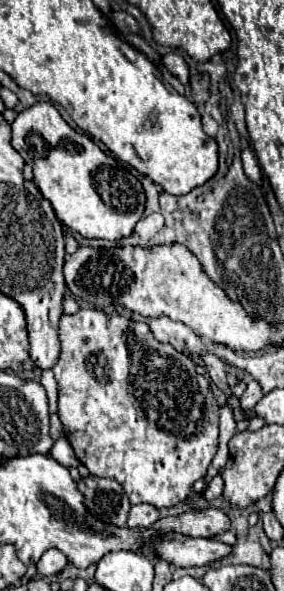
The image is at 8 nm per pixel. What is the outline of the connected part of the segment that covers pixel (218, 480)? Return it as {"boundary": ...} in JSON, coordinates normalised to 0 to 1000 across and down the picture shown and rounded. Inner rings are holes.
{"boundary":[[[771,794],[771,800],[736,814],[736,821],[722,827],[729,848],[743,848],[743,844],[757,844],[757,841],[771,841],[785,834],[785,807],[778,807],[778,800],[785,800],[785,794]]]}

